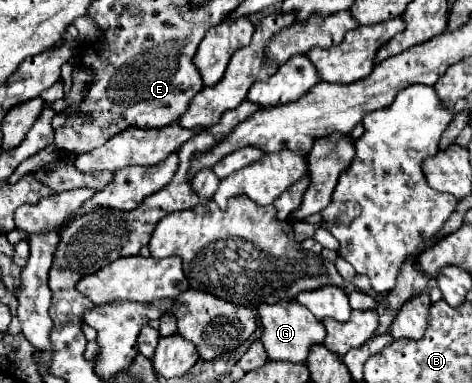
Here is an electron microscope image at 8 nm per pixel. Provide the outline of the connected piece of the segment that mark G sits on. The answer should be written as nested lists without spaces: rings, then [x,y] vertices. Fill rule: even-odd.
[[[295,299],[293,301],[277,301],[273,305],[261,305],[259,307],[259,321],[263,327],[261,343],[263,343],[269,359],[303,363],[309,355],[309,349],[315,343],[323,343],[323,339],[325,339],[323,323],[309,309],[299,305]]]

